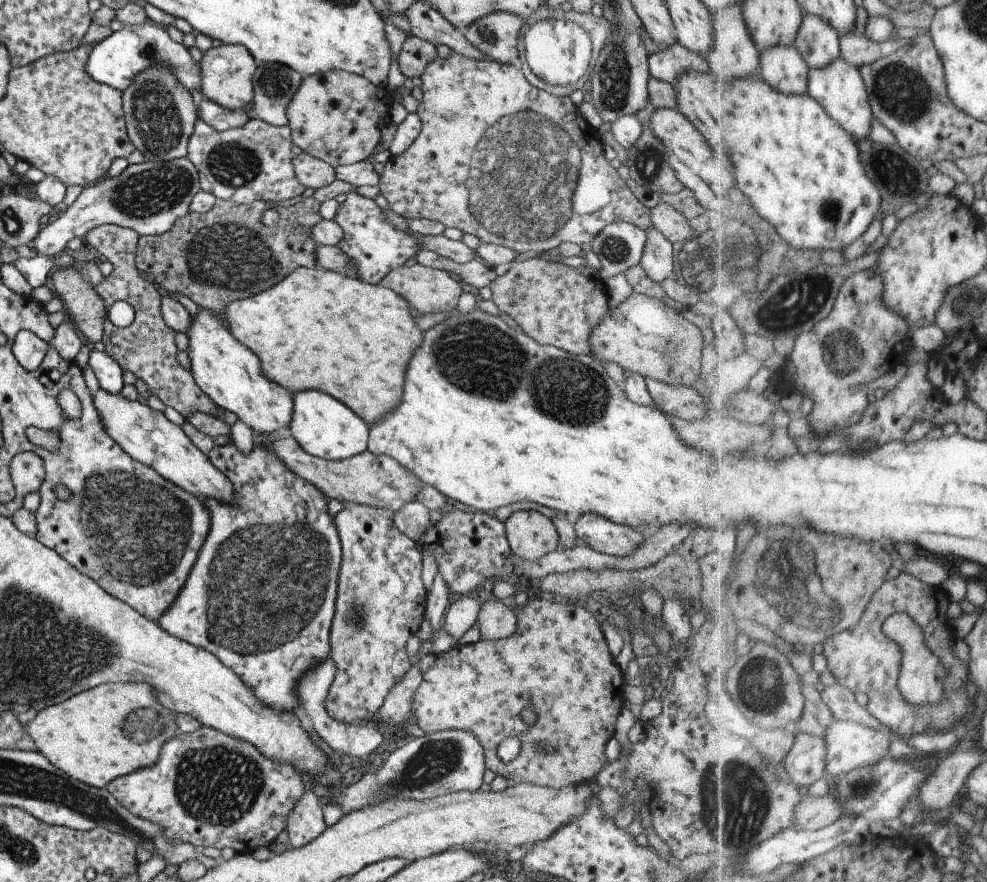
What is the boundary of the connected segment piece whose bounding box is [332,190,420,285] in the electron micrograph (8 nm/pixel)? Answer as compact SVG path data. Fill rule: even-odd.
M354 190L349 191L345 200L338 204L332 220L343 230L343 240L339 240L336 247L355 264L359 279L372 285L377 285L387 272L399 268L420 249L413 236L405 234L403 230L395 230L393 224L387 224L383 212L373 199L359 196Z

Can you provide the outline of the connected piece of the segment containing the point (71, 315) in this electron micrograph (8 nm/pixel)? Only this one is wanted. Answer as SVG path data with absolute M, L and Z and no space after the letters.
M75 267L54 269L50 275L53 292L60 299L65 317L92 343L101 340L106 307L85 273Z

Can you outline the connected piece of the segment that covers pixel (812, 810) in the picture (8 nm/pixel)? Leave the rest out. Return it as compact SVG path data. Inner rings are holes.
M829 794L806 797L795 810L795 826L799 830L819 830L835 824L839 820L840 811L834 802L835 797Z

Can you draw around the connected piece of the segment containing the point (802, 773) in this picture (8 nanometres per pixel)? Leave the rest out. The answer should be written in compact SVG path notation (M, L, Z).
M796 732L793 745L783 761L791 782L811 786L827 774L827 744L824 737Z

